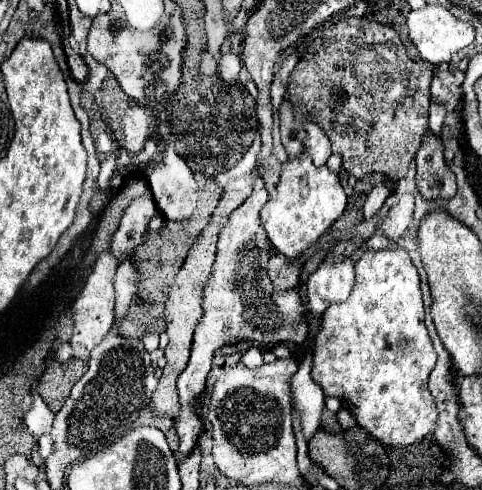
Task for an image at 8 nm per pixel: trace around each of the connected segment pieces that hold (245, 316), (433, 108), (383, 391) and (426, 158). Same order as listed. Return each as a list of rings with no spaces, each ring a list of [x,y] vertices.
[[[256,178],[252,194],[244,200],[242,206],[238,206],[232,212],[228,224],[220,232],[212,280],[204,290],[204,316],[194,332],[190,362],[178,378],[178,394],[182,404],[180,416],[174,422],[180,436],[178,460],[184,460],[192,452],[198,434],[202,430],[202,422],[198,418],[194,400],[202,394],[206,386],[206,374],[212,368],[212,356],[216,348],[224,344],[246,342],[246,340],[262,342],[264,346],[282,344],[282,342],[302,344],[308,336],[308,326],[302,318],[306,306],[300,300],[298,290],[274,292],[264,272],[264,266],[270,258],[270,244],[264,226],[260,222],[260,210],[266,204],[266,200],[268,200],[268,192],[264,188],[264,180]]]
[[[432,100],[430,102],[430,130],[432,132],[440,134],[440,128],[442,128],[442,122],[444,122],[444,114],[446,114],[444,106]]]
[[[394,246],[388,250],[378,250],[378,252],[366,252],[358,262],[356,262],[356,284],[354,290],[350,294],[350,298],[342,304],[332,304],[328,306],[328,310],[322,314],[322,322],[320,322],[320,332],[314,340],[314,350],[312,350],[312,378],[316,384],[320,384],[324,388],[326,396],[334,396],[338,400],[342,400],[342,404],[350,406],[350,412],[354,414],[356,422],[368,432],[372,434],[378,442],[386,444],[386,446],[410,446],[414,442],[424,440],[426,436],[432,436],[436,430],[436,418],[438,418],[438,410],[436,410],[436,402],[432,398],[432,394],[428,392],[426,384],[428,384],[428,376],[432,372],[436,364],[436,352],[432,346],[432,340],[428,338],[428,330],[424,326],[424,306],[422,306],[422,292],[420,292],[420,280],[418,280],[418,272],[408,256],[408,250]]]
[[[426,132],[422,138],[422,146],[416,152],[416,184],[424,198],[450,198],[456,194],[456,176],[448,168],[442,150],[444,146],[440,136]]]

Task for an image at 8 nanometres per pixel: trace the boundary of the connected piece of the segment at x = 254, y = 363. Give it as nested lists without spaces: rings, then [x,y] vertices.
[[[248,348],[246,354],[242,356],[242,364],[244,364],[246,368],[258,368],[258,366],[262,366],[264,360],[262,360],[260,348]]]

